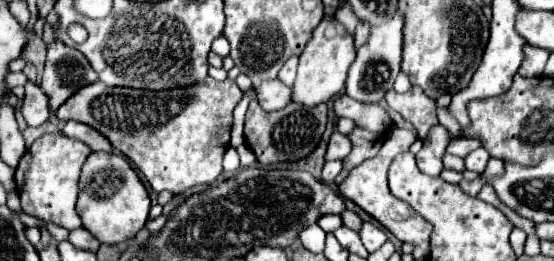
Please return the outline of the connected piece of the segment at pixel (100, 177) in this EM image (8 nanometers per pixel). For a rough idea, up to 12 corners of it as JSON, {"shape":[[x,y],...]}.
{"shape":[[91,153],[77,213],[99,243],[133,239],[151,199],[129,161]]}

